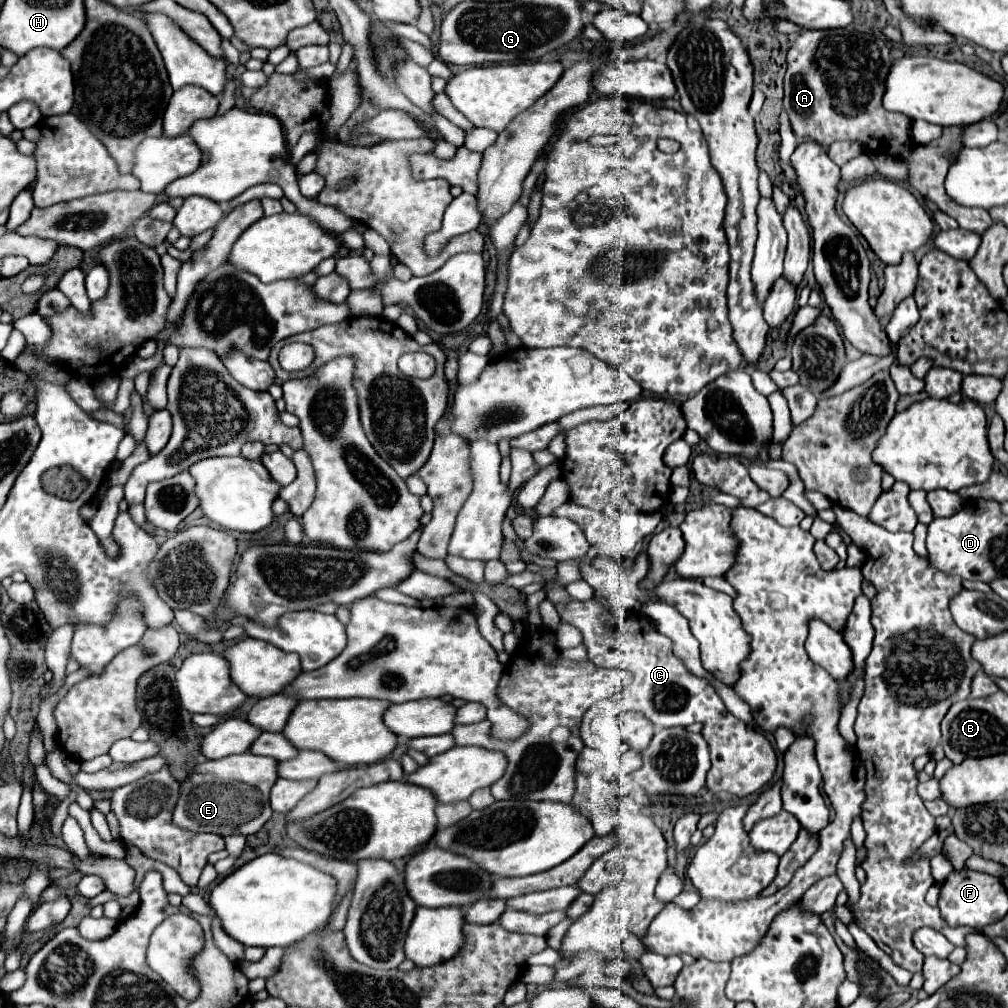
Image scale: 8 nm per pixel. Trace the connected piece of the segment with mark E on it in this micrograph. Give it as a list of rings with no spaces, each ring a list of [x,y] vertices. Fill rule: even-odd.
[[[242,753],[242,755],[224,757],[224,759],[218,759],[218,761],[202,761],[180,783],[180,797],[178,797],[176,807],[174,807],[172,823],[178,825],[180,829],[192,831],[192,833],[214,833],[214,835],[220,835],[220,837],[254,835],[272,817],[268,795],[270,795],[270,787],[272,787],[272,783],[276,783],[276,779],[278,779],[276,761],[268,759],[268,757]]]

